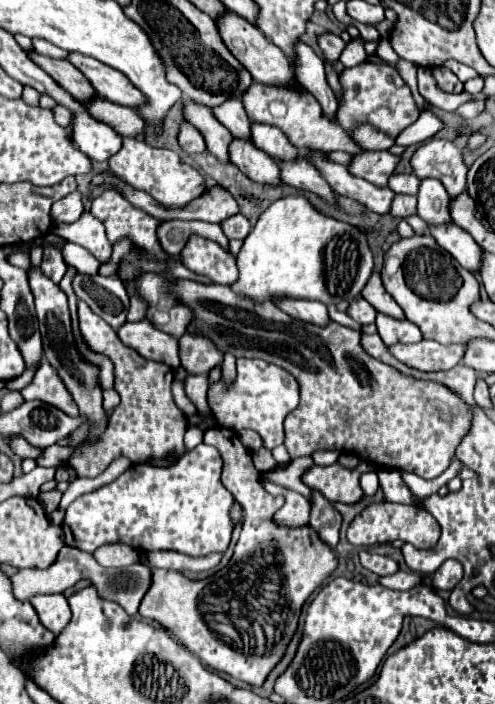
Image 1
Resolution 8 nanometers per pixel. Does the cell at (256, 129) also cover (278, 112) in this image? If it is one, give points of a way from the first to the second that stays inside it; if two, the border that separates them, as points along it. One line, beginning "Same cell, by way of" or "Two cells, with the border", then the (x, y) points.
Two cells, with the border (252, 123), (276, 126), (279, 130), (283, 131), (283, 134), (287, 136), (291, 144), (300, 150), (301, 154)

